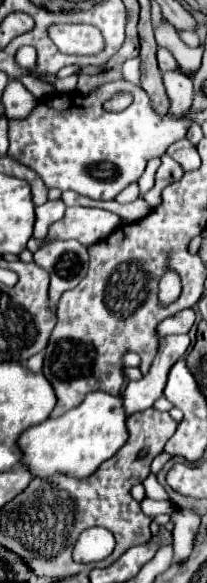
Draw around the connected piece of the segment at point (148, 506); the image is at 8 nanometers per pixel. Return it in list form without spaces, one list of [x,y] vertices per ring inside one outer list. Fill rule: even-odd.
[[[144,499],[140,503],[142,511],[148,515],[148,517],[154,517],[158,513],[172,513],[174,511],[174,505],[170,501],[152,501],[152,499]]]

